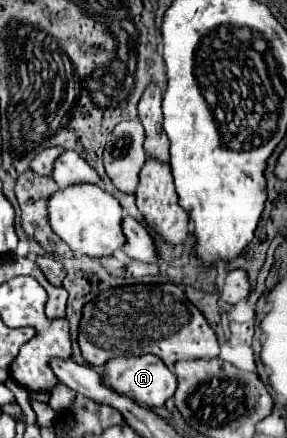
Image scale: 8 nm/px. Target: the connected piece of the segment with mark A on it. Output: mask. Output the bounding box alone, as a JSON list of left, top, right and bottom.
[102,355,178,407]

